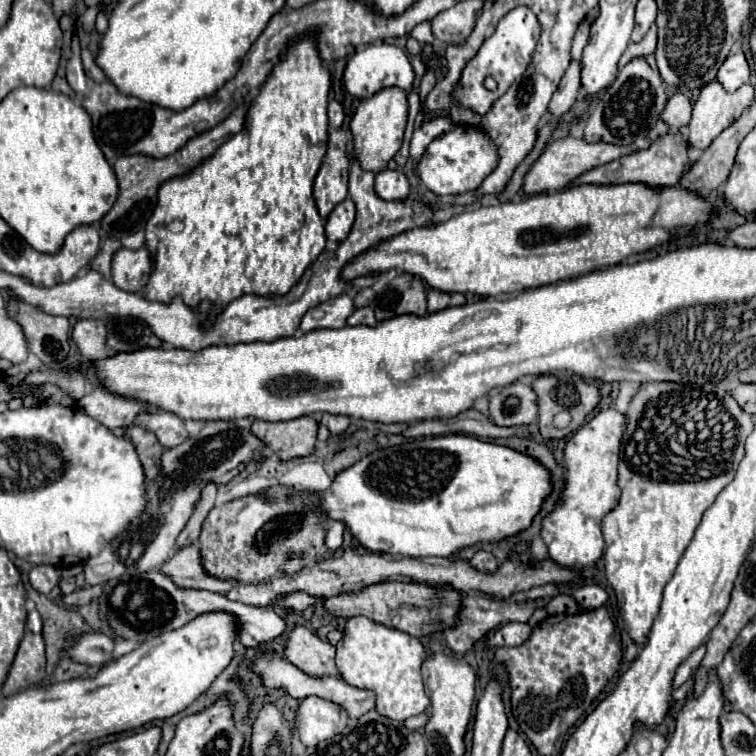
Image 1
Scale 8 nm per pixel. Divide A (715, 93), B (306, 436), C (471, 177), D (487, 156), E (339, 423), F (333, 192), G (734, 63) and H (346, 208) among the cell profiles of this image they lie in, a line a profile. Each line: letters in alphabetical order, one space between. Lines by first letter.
A
B
C D
E
F
G
H

